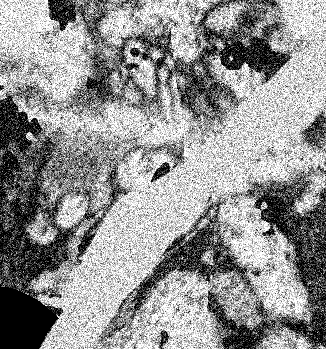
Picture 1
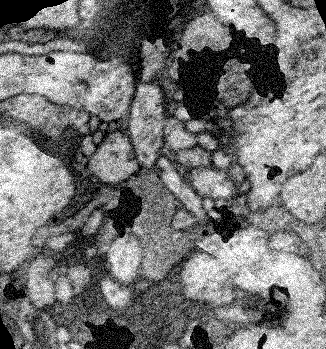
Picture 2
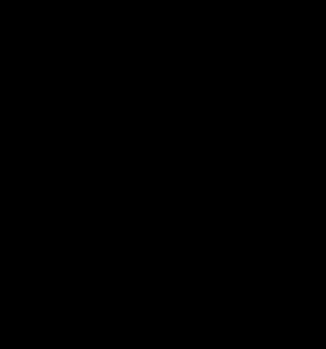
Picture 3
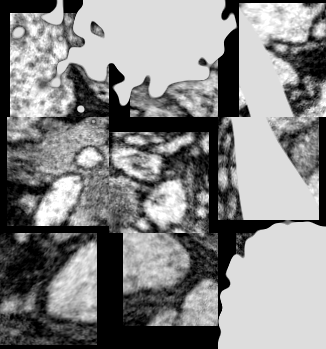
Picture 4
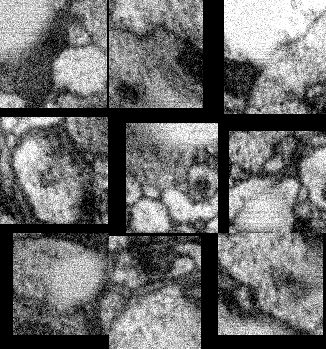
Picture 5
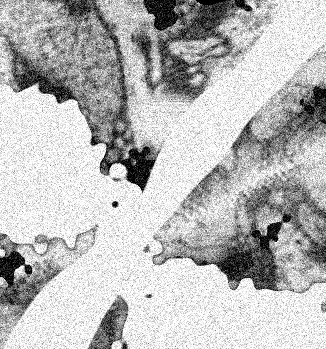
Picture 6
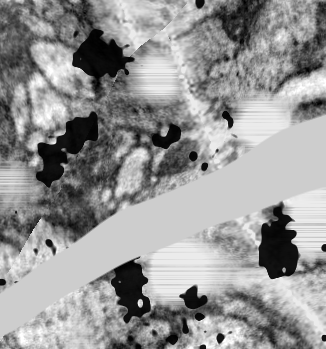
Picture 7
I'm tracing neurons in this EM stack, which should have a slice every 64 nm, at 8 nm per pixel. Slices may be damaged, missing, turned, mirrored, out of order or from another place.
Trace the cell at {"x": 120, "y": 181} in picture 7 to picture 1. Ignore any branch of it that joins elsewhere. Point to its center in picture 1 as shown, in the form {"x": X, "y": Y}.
{"x": 145, "y": 73}

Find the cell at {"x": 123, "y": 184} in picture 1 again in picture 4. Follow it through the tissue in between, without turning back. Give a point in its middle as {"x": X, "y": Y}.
{"x": 144, "y": 166}

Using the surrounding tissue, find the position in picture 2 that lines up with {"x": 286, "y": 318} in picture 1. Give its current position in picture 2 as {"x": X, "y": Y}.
{"x": 28, "y": 77}

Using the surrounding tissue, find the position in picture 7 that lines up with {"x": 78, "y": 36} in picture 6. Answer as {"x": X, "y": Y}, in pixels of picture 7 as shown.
{"x": 279, "y": 56}

